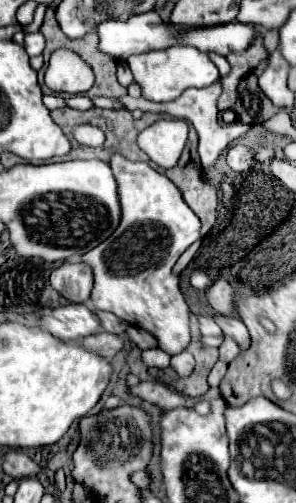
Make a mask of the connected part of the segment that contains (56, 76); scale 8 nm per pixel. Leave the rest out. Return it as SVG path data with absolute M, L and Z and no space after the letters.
M68 49L54 51L48 61L48 71L44 75L46 87L56 93L86 93L94 85L92 69Z

